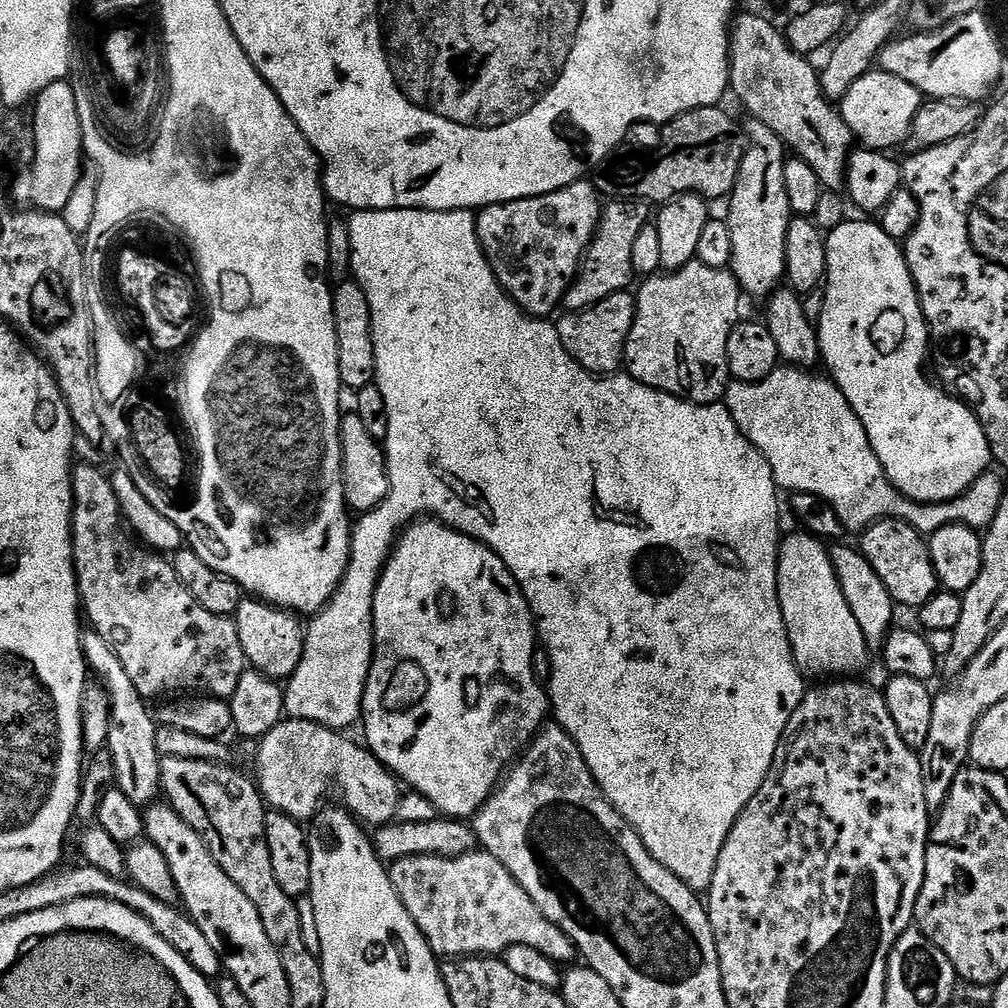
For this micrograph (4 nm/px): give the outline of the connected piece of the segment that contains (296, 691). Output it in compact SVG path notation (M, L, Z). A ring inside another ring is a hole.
M391 208L390 210L366 210L365 212L353 211L349 216L352 217L347 217L346 223L348 225L348 233L350 234L350 250L352 251L352 267L350 272L356 284L362 286L362 294L366 294L366 302L370 302L372 337L374 338L374 362L376 363L376 378L374 383L378 390L382 390L382 399L386 401L388 429L386 430L386 438L382 441L382 447L384 449L384 457L386 458L386 470L390 478L390 490L386 494L386 498L382 498L382 502L377 508L363 513L353 523L350 558L346 566L346 574L342 578L342 582L338 586L336 593L328 599L328 605L325 608L321 608L319 612L315 613L309 619L312 621L307 621L304 634L304 649L302 650L302 662L298 662L298 670L294 670L294 674L288 677L286 687L284 688L285 713L293 720L309 720L315 724L321 724L327 728L335 728L337 730L348 730L348 727L355 720L357 723L361 719L364 706L364 687L372 669L372 657L374 655L374 645L372 642L372 607L374 606L376 587L380 581L380 571L388 563L389 555L397 543L400 533L413 520L419 520L421 518L438 519L442 523L450 525L454 531L466 534L480 544L487 544L490 550L494 550L494 554L498 554L498 558L502 558L502 562L510 570L510 574L514 574L514 578L518 582L518 586L522 590L522 594L526 598L526 602L530 606L530 610L535 619L539 643L548 652L550 662L552 663L552 673L546 681L546 691L550 701L550 712L554 717L555 723L559 724L561 728L564 728L566 734L570 734L570 738L574 738L578 750L582 750L582 758L586 758L586 766L590 766L590 774L594 774L598 786L606 794L606 798L610 803L618 810L618 814L622 814L626 818L628 825L642 838L646 850L650 850L652 857L662 866L666 866L666 870L670 870L683 884L687 884L689 888L693 890L707 890L710 882L714 878L714 866L718 862L718 854L722 854L722 846L726 842L726 838L730 834L734 822L738 822L738 814L742 814L742 810L746 810L750 798L754 798L754 794L758 794L762 782L766 782L766 774L770 774L770 766L774 762L774 754L778 750L778 742L786 730L786 722L790 722L794 710L798 710L798 706L802 702L806 691L806 683L804 684L805 677L802 675L800 667L797 666L796 659L792 653L790 638L786 630L786 622L782 618L782 606L778 602L778 554L780 553L782 531L780 532L780 504L776 501L776 484L772 481L772 476L782 487L789 488L789 493L805 492L806 494L814 494L818 498L830 502L830 506L834 506L837 512L840 513L840 521L842 522L845 533L848 534L852 534L852 532L856 532L855 534L863 533L864 529L869 528L874 522L890 519L904 520L910 526L917 528L922 534L934 533L939 528L946 527L947 524L965 524L967 528L984 530L987 529L989 522L994 518L994 514L998 514L998 506L1002 502L1002 494L1006 491L1006 484L1003 484L995 476L995 471L989 470L984 475L979 476L961 496L953 500L947 500L945 504L919 504L916 500L906 498L889 482L886 470L882 470L882 462L878 462L878 454L874 454L874 450L870 446L870 438L866 434L866 430L862 426L858 414L854 414L854 410L850 406L850 402L846 402L842 390L837 388L836 383L827 375L812 376L816 374L803 368L777 366L766 379L759 380L758 382L732 380L728 385L726 393L726 405L728 404L728 408L723 408L725 405L720 402L714 404L694 404L690 400L682 400L679 396L671 396L665 392L658 391L657 388L646 386L642 382L635 380L633 376L627 374L595 376L594 373L586 371L582 366L578 366L578 362L574 362L574 358L570 358L566 346L562 346L562 338L558 338L558 330L556 329L555 323L549 322L547 319L539 316L529 316L527 312L523 312L508 297L506 290L502 290L502 286L498 282L498 278L494 274L490 262L484 257L484 251L476 233L476 216L471 211L463 208L456 208L453 212L429 212L426 208ZM812 388L825 388L828 393L825 396L819 396L818 393L812 392Z

